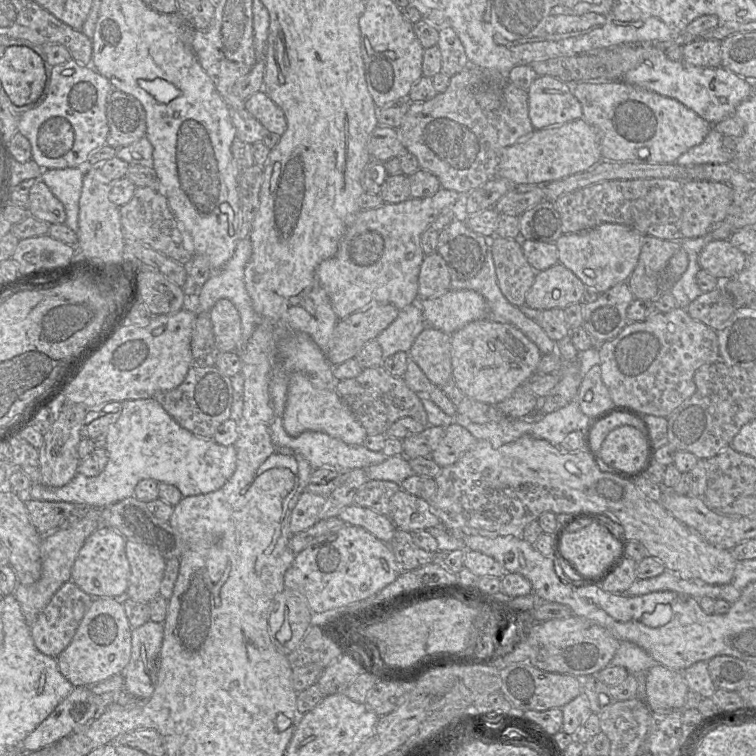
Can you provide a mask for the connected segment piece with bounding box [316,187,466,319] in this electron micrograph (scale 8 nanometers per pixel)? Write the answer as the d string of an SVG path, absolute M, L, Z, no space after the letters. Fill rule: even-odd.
M441 187L430 197L410 197L398 203L384 203L377 208L360 211L348 226L336 255L322 261L316 269L320 286L326 291L337 317L343 319L374 304L391 304L400 310L417 302L418 277L425 257L421 235L442 210L459 206L464 196L466 195Z

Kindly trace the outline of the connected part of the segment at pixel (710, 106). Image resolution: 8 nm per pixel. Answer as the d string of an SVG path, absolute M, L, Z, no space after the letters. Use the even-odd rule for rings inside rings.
M619 45L623 47L621 81L673 98L714 125L734 115L737 106L752 94L752 82L720 67L700 67L685 61L670 60L665 50L655 45Z

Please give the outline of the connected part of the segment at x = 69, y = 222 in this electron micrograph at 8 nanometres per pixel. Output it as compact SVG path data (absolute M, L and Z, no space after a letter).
M85 168L42 169L41 181L61 201L66 212L65 224L77 233L79 230L79 200Z

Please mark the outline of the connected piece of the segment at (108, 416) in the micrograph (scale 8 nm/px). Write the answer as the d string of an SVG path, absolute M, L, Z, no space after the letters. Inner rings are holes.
M108 402L102 406L87 407L83 425L81 427L81 438L95 439L106 434L109 427L120 417L122 411L121 402Z

